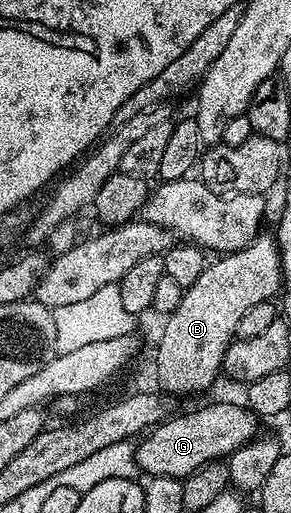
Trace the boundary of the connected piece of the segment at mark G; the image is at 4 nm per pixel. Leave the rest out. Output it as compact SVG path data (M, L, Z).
M214 402L211 406L202 406L179 418L174 417L167 417L137 443L135 454L138 469L143 475L184 479L208 462L225 459L259 433L260 422L256 415L245 405L238 403L237 406L234 402Z

